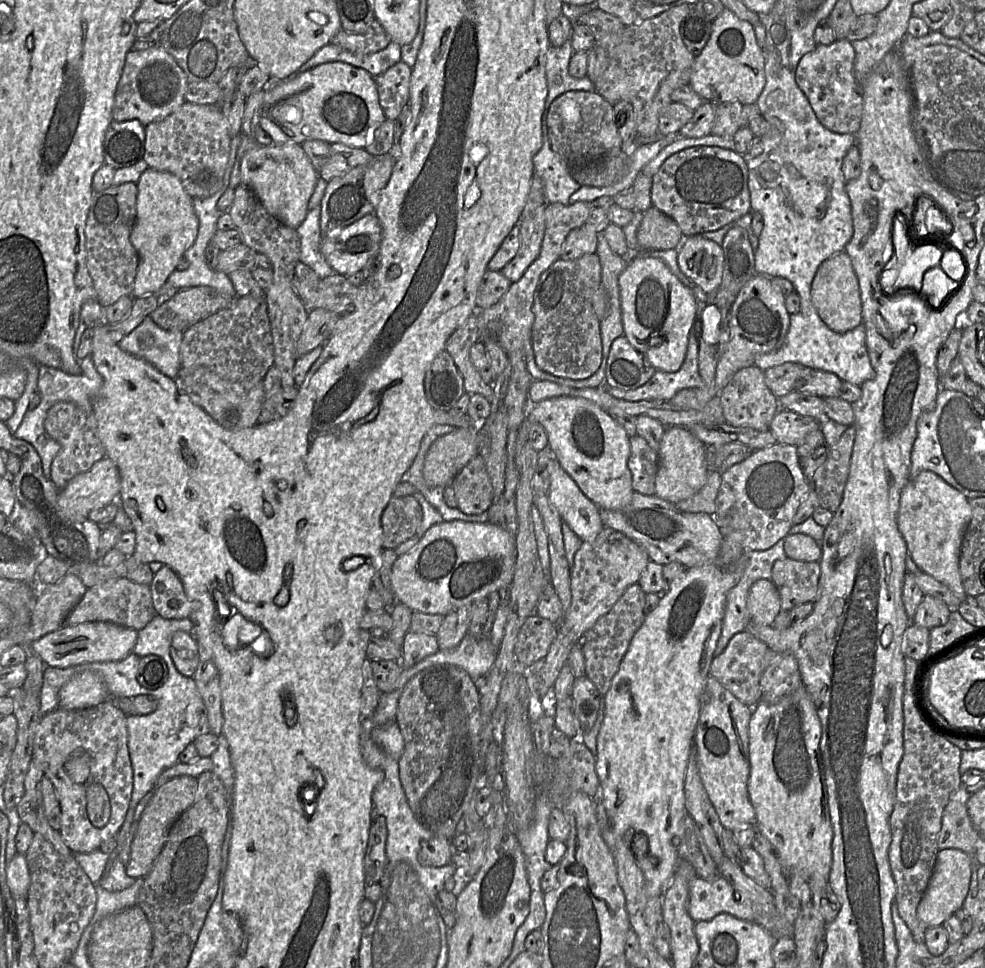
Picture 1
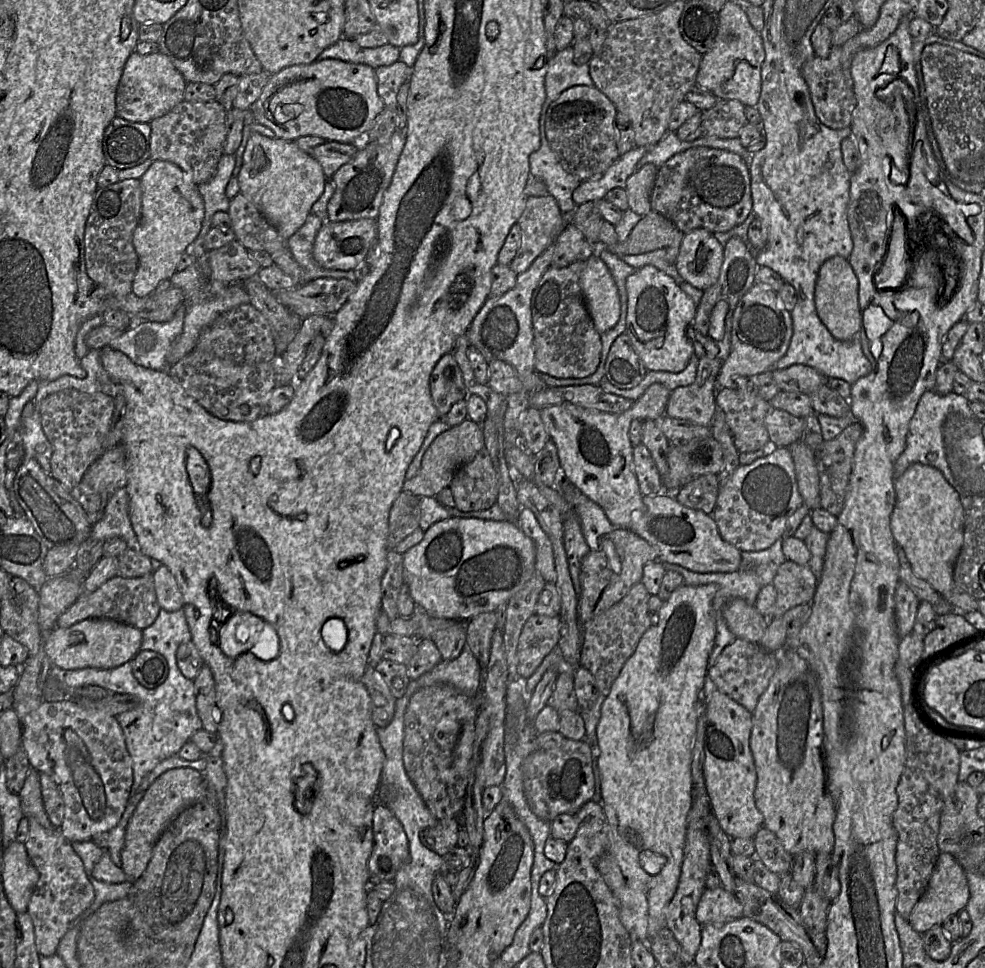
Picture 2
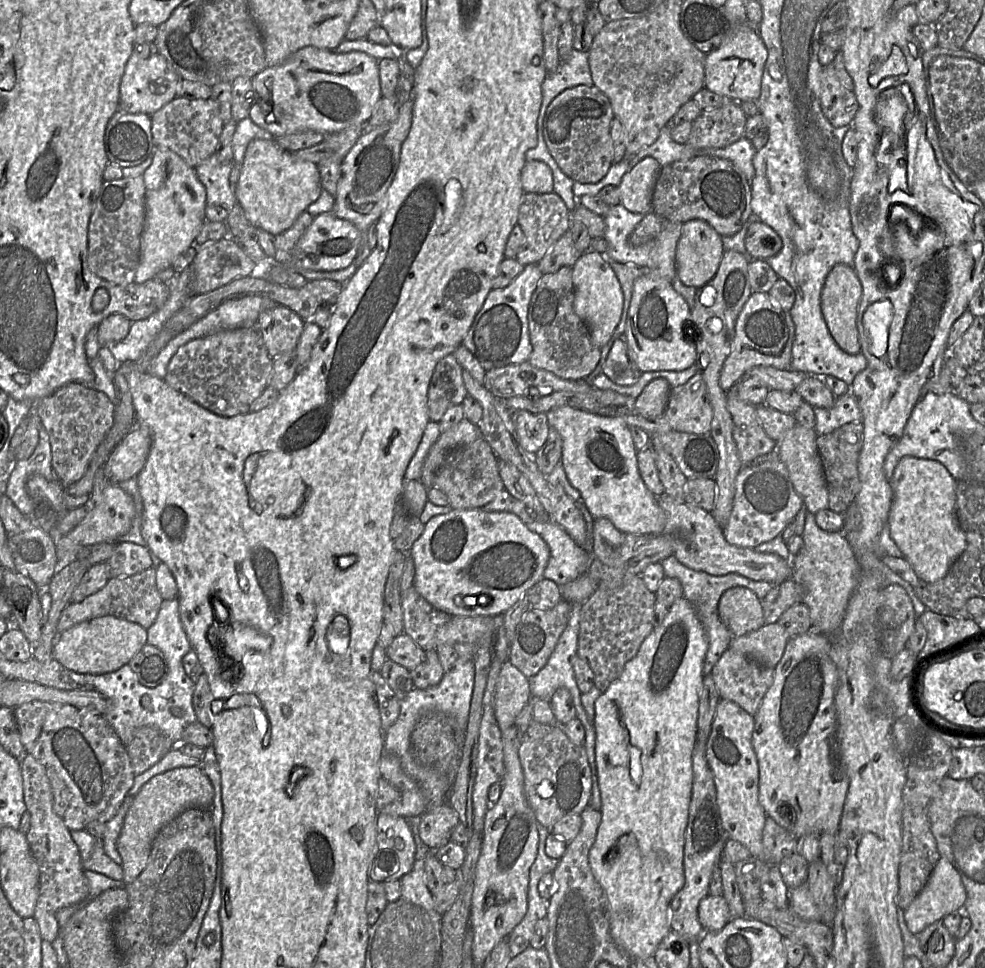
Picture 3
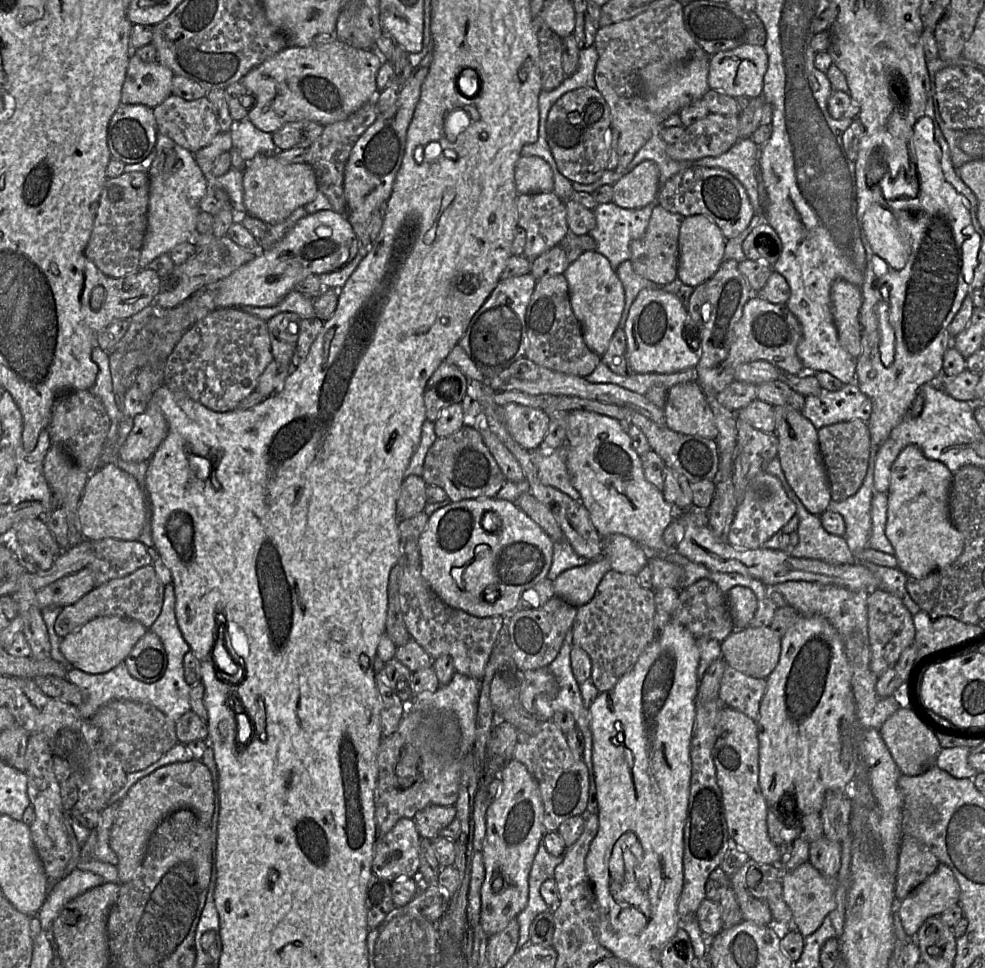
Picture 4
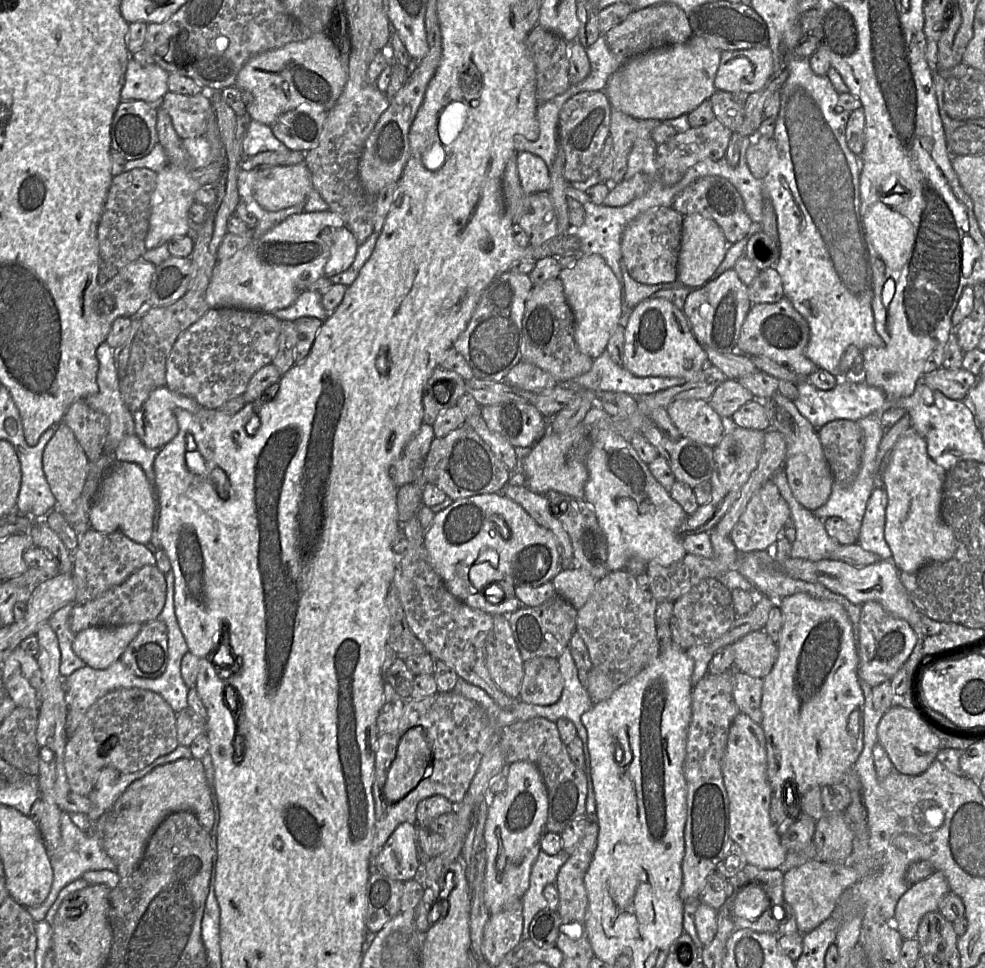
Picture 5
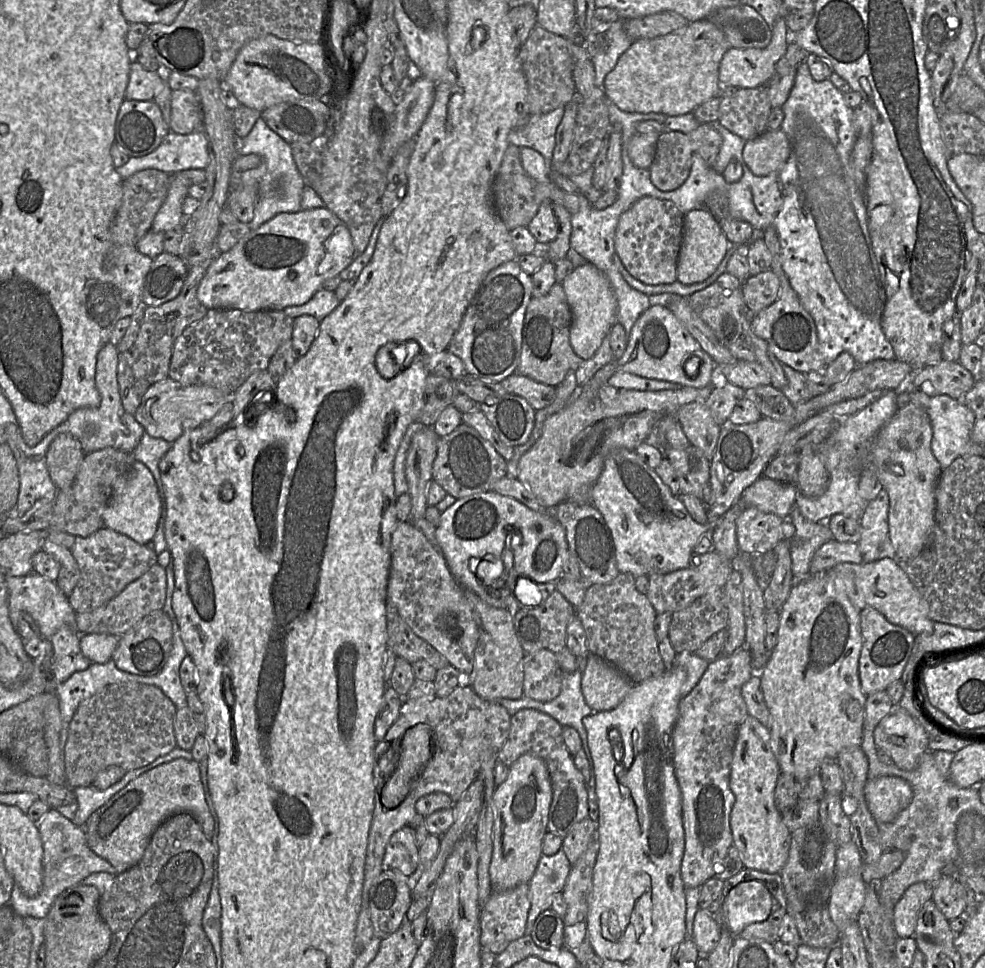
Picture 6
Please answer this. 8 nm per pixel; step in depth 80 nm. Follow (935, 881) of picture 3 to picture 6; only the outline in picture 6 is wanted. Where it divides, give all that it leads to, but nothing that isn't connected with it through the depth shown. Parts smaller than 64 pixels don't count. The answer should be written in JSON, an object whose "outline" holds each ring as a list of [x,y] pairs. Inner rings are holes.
{"outline":[[[918,882],[909,886],[893,909],[893,926],[898,938],[914,937],[922,906],[932,899],[933,884]]]}

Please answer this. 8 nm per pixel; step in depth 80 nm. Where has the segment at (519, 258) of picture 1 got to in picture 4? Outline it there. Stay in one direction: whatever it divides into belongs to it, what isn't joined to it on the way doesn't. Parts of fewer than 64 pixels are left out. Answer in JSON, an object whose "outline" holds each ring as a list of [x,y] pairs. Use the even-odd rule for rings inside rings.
{"outline":[[[555,192],[537,194],[519,194],[516,200],[517,224],[526,232],[526,243],[523,256],[533,261],[551,248],[559,245],[569,233],[567,223],[567,209]]]}

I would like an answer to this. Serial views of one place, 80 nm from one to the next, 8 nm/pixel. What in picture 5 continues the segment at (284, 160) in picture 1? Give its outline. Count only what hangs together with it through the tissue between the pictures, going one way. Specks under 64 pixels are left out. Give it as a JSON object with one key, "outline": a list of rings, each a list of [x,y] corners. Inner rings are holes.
{"outline":[[[304,163],[253,169],[258,169],[253,187],[254,198],[270,212],[306,202],[314,189],[310,172]]]}

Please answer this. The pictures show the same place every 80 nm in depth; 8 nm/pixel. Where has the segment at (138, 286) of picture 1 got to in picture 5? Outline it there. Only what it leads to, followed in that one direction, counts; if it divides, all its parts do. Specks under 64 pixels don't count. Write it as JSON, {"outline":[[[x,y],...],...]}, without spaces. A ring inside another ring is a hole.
{"outline":[[[157,105],[158,143],[163,147],[168,164],[157,173],[156,186],[151,198],[151,214],[149,229],[145,240],[145,249],[150,250],[167,244],[175,237],[187,236],[192,233],[188,218],[190,206],[195,201],[195,192],[201,185],[192,178],[189,170],[189,157],[177,135],[169,114]]]}

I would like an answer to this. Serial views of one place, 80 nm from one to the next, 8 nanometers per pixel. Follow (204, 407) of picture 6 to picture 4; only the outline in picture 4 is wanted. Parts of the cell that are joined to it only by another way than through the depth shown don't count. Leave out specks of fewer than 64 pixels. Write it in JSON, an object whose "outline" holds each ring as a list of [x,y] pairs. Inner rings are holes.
{"outline":[[[156,403],[147,404],[134,418],[133,428],[119,450],[118,459],[124,462],[148,461],[168,434],[168,423]]]}

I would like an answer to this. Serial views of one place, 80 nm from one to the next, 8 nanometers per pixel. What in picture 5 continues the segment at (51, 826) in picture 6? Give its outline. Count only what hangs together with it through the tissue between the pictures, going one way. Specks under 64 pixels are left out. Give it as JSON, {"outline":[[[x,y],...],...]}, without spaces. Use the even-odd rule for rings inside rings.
{"outline":[[[62,811],[60,816],[61,843],[49,856],[53,870],[53,881],[50,891],[46,899],[40,905],[26,908],[34,921],[38,922],[43,920],[59,892],[72,881],[83,877],[85,872],[92,870],[117,870],[114,860],[107,855],[102,847],[102,835],[106,819],[107,811],[102,814],[97,821],[92,821],[89,829],[84,832],[72,822],[67,812]]]}

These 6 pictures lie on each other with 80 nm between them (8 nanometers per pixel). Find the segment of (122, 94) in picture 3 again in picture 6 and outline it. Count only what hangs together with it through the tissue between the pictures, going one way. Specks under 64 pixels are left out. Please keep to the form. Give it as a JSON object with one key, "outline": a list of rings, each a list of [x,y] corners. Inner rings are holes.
{"outline":[[[132,61],[125,99],[137,101],[153,100],[163,86],[165,75],[167,78],[169,72],[171,71],[161,66],[157,71],[148,71],[138,62]]]}

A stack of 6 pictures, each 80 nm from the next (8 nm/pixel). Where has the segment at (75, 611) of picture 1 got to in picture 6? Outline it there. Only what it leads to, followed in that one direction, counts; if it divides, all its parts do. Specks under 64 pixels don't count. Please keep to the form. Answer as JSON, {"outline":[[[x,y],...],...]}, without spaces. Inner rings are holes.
{"outline":[[[157,563],[104,605],[90,612],[76,613],[77,631],[81,635],[99,633],[121,636],[143,617],[164,607],[166,588],[166,570]]]}

